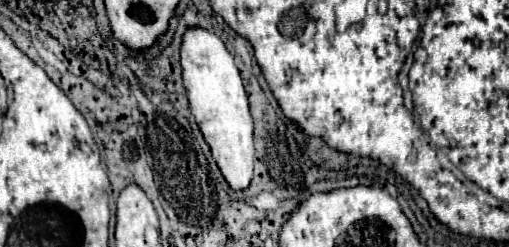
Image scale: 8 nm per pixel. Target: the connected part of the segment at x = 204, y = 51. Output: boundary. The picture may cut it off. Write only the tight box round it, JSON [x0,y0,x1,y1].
[180,28,254,190]

